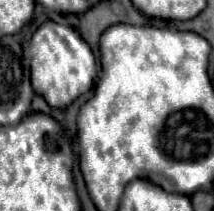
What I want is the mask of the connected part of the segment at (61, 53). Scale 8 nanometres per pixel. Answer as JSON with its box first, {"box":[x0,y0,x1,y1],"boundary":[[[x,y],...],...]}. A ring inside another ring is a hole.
{"box":[31,23,95,109],"boundary":[[[43,23],[31,37],[31,85],[33,91],[43,95],[49,107],[65,109],[71,105],[79,95],[87,93],[93,87],[95,79],[95,57],[81,35],[71,29],[69,25],[59,25],[61,29],[53,27],[55,23]],[[57,33],[67,41],[63,41]],[[69,45],[69,47],[67,47]]]}

